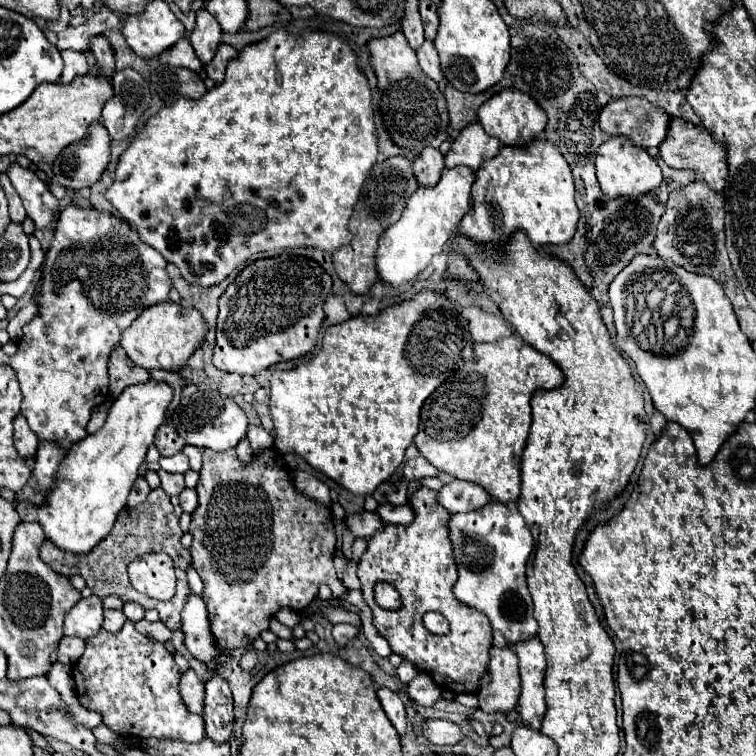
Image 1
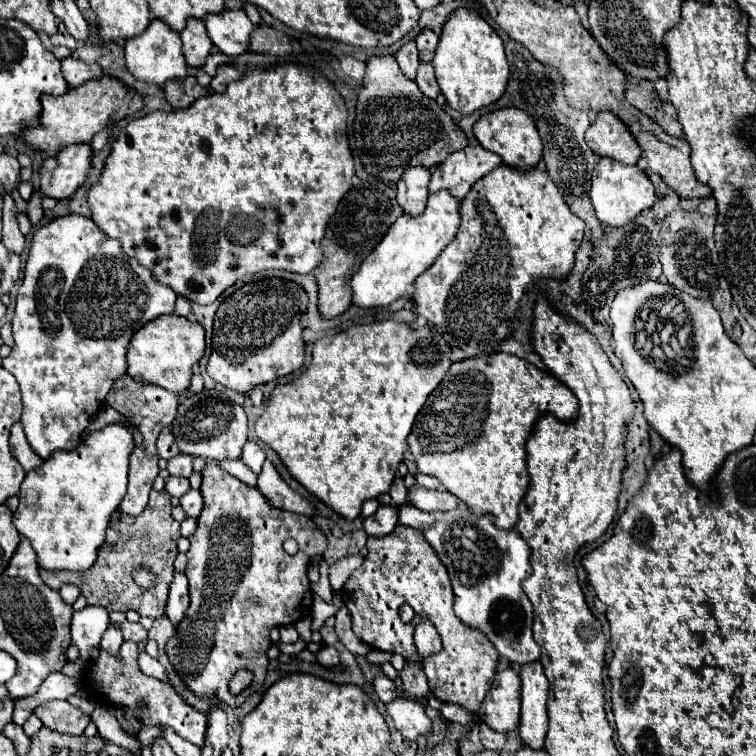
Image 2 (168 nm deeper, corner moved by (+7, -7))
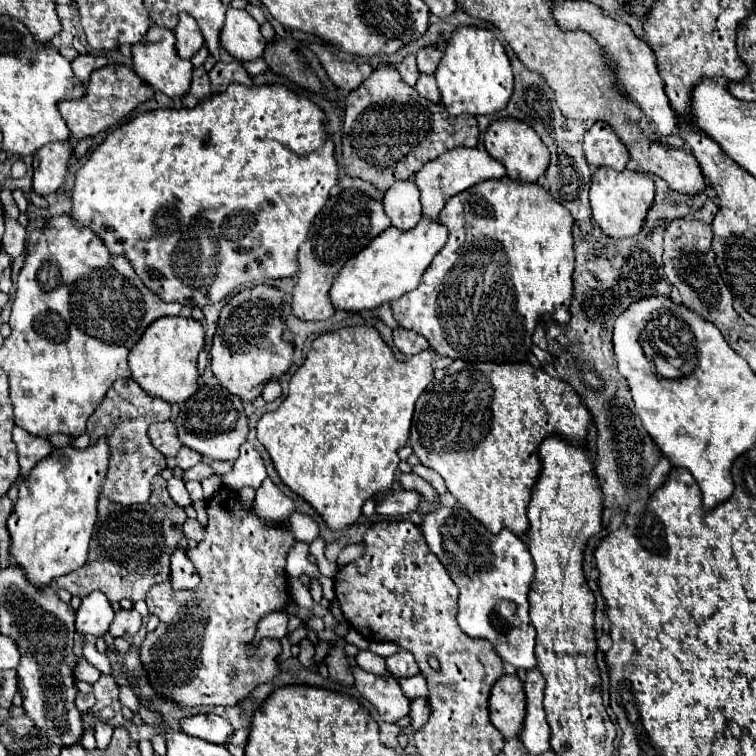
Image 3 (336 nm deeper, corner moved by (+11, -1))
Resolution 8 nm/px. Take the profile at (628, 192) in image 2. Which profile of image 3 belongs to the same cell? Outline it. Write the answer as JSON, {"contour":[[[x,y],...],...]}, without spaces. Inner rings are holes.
{"contour":[[[598,167],[596,173],[592,175],[592,187],[590,187],[592,217],[600,225],[600,229],[614,239],[636,235],[644,223],[646,211],[650,209],[652,201],[654,201],[654,181],[644,173]]]}

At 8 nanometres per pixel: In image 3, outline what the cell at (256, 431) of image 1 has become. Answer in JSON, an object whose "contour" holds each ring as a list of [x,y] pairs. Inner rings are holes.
{"contour":[[[244,443],[240,447],[240,455],[234,463],[234,469],[228,475],[224,475],[222,481],[224,481],[224,485],[238,491],[246,485],[258,489],[260,481],[264,481],[264,477],[266,477],[266,469],[264,469],[264,461],[262,461],[260,453],[250,443]]]}

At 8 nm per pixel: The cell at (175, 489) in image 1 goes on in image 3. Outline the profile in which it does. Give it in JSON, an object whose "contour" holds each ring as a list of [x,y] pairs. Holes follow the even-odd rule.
{"contour":[[[198,463],[198,465],[190,467],[188,471],[184,471],[182,481],[192,481],[192,479],[200,481],[200,479],[204,479],[204,477],[210,477],[212,473],[214,473],[214,471],[210,469],[210,465],[206,465],[206,463]]]}

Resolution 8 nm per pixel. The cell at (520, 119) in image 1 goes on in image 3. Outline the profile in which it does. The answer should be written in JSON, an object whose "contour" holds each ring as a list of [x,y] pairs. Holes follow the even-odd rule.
{"contour":[[[502,117],[492,121],[484,133],[484,147],[492,157],[496,157],[506,167],[506,175],[514,181],[534,183],[544,173],[550,159],[548,147],[540,141],[536,131],[516,117]]]}

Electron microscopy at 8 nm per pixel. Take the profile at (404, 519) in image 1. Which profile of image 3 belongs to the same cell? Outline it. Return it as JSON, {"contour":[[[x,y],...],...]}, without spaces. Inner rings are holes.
{"contour":[[[436,505],[422,517],[420,531],[430,551],[440,559],[460,589],[456,615],[460,629],[470,637],[488,639],[502,661],[508,661],[516,669],[534,669],[536,631],[528,617],[528,585],[534,575],[534,563],[524,541],[510,529],[502,529],[498,535],[490,533],[462,505]],[[502,601],[510,601],[516,607],[514,615],[500,615],[498,605]]]}

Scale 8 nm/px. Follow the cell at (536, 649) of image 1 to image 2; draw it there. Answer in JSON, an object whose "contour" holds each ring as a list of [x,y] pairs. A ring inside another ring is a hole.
{"contour":[[[538,661],[524,665],[520,671],[520,679],[522,679],[522,715],[518,733],[524,745],[528,745],[530,749],[542,749],[548,731],[546,703],[550,683]]]}

